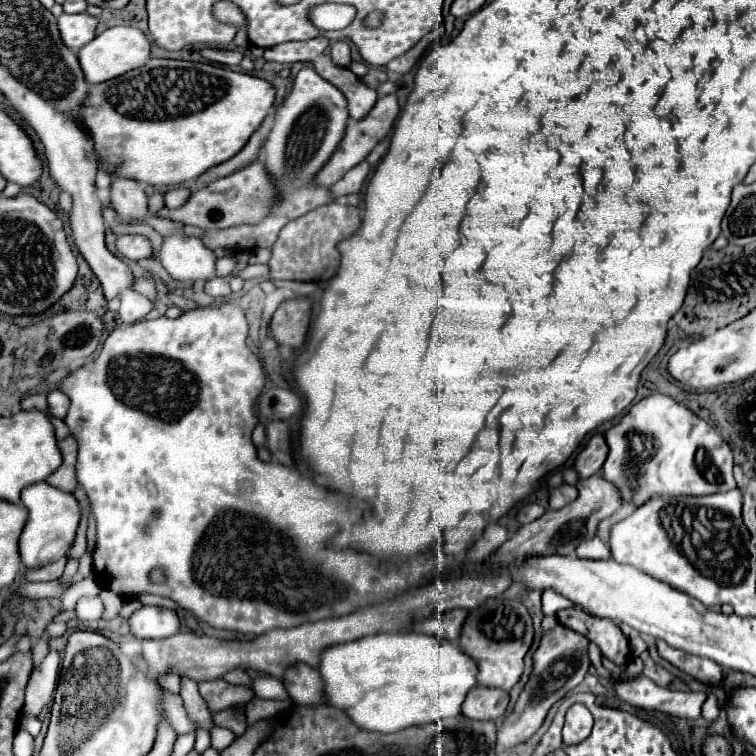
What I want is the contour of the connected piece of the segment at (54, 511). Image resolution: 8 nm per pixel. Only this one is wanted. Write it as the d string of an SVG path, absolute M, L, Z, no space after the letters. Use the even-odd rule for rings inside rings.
M34 483L22 491L22 503L28 509L28 523L20 535L20 557L28 569L40 569L52 561L66 557L74 543L76 529L80 525L82 509L72 493L52 489L50 485ZM46 549L46 555L44 555Z

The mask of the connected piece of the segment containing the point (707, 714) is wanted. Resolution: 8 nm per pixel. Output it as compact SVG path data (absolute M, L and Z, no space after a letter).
M710 693L710 695L708 695L708 699L706 699L706 703L704 703L704 707L702 707L702 717L704 717L706 721L716 721L716 719L718 719L718 715L720 715L718 699L716 699L716 695L714 695L714 693Z

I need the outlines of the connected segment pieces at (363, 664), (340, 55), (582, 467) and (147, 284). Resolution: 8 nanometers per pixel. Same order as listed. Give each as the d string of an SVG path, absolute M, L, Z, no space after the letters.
M426 633L368 635L326 649L320 661L328 703L346 711L362 729L380 733L458 717L478 675L478 663L458 643Z
M338 41L335 43L335 47L331 48L330 56L337 65L348 67L351 62L349 44L345 41Z
M596 433L588 445L580 451L580 455L576 457L576 471L580 475L580 479L586 479L586 477L592 477L596 473L600 473L604 461L606 461L606 455L608 455L608 445L606 445L606 439L604 435Z
M144 277L144 279L134 279L132 281L132 289L144 297L148 297L150 301L156 301L156 283L152 277Z

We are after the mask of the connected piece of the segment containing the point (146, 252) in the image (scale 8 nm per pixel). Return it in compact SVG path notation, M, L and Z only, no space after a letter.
M120 235L116 241L116 247L124 257L132 261L152 257L152 245L144 235Z

